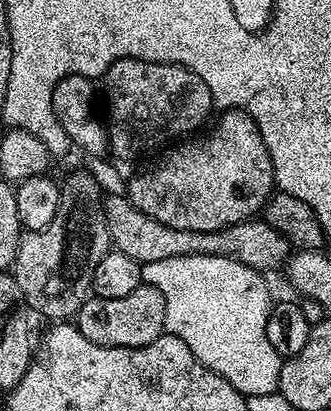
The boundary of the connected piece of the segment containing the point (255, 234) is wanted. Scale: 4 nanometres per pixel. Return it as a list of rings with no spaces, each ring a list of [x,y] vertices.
[[[122,193],[107,194],[102,201],[102,212],[106,218],[113,250],[124,253],[132,257],[132,261],[141,264],[185,255],[227,255],[230,259],[248,265],[254,271],[269,273],[273,267],[278,267],[281,263],[283,266],[292,251],[286,238],[276,233],[276,229],[272,229],[272,225],[264,221],[231,223],[221,231],[172,229],[172,225],[160,225],[160,221],[148,217],[148,213],[140,213],[140,209],[136,209],[130,198]]]

